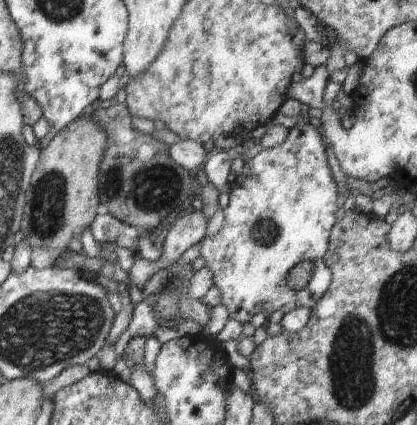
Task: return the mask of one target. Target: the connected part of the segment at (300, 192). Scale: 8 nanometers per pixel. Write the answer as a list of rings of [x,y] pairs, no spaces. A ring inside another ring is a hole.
[[[295,124],[294,127],[289,130],[285,141],[281,142],[281,145],[276,145],[266,150],[264,149],[260,153],[257,153],[252,159],[247,158],[242,173],[238,176],[232,176],[230,187],[229,206],[223,211],[225,217],[223,229],[221,229],[215,237],[211,239],[203,238],[200,241],[202,245],[201,255],[206,261],[206,267],[209,267],[209,269],[213,271],[213,281],[221,292],[221,304],[227,307],[228,317],[244,324],[250,322],[251,318],[257,315],[257,313],[263,313],[263,315],[269,317],[273,311],[283,311],[283,313],[286,314],[295,308],[307,308],[308,310],[312,310],[321,297],[327,293],[332,280],[332,273],[324,262],[324,255],[328,248],[330,230],[337,221],[335,211],[338,209],[337,184],[335,184],[333,180],[331,168],[329,168],[329,163],[327,162],[325,146],[323,145],[321,134],[317,132],[317,129],[311,124]]]

